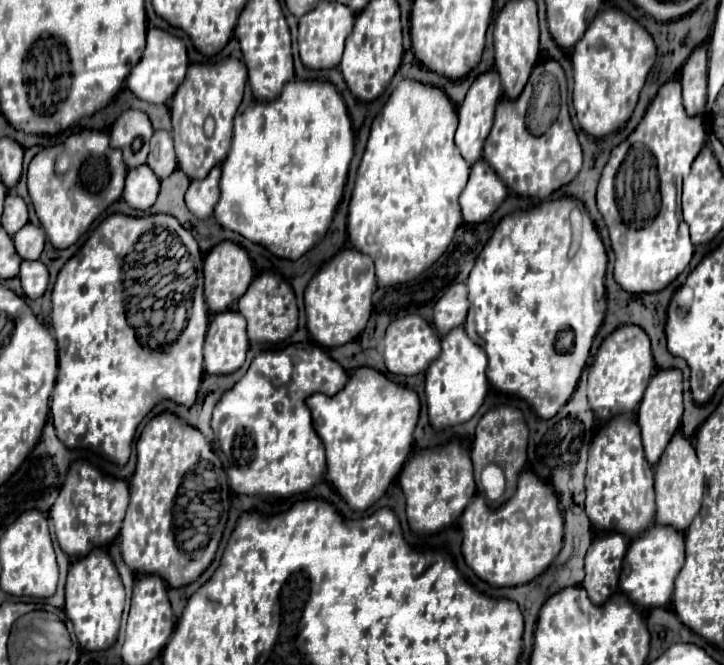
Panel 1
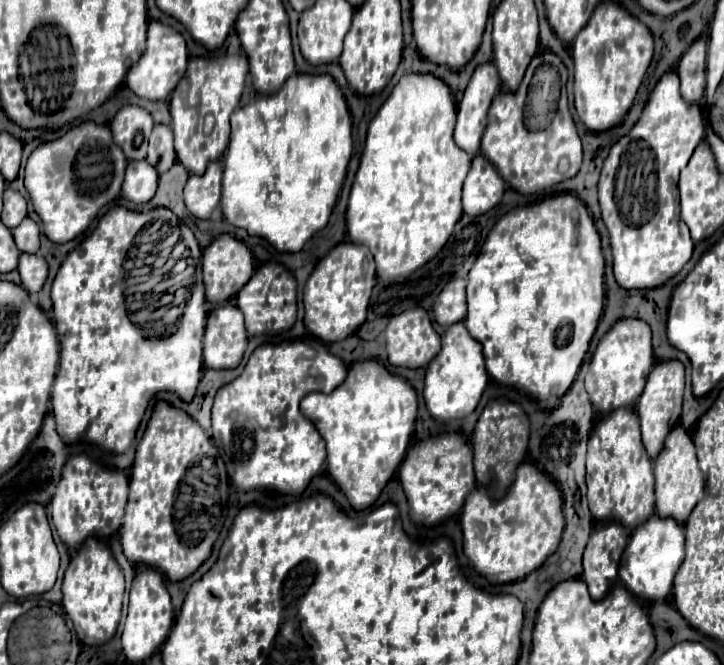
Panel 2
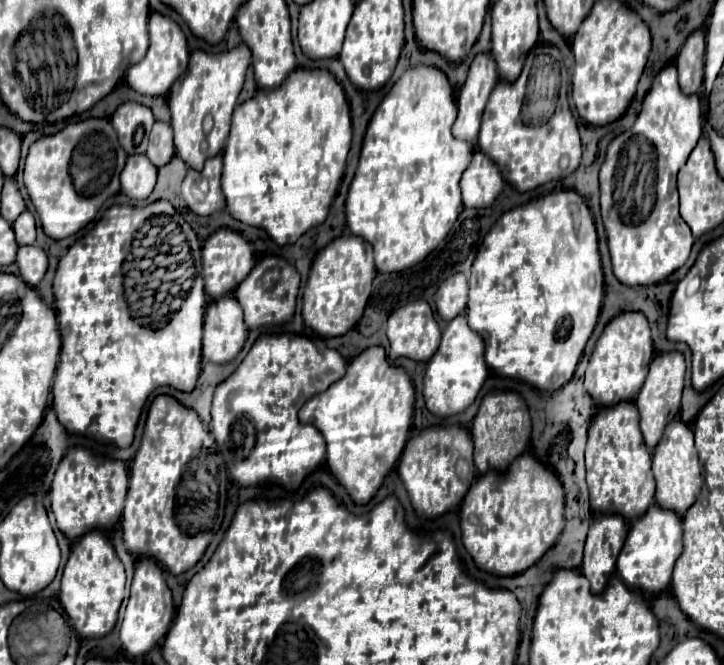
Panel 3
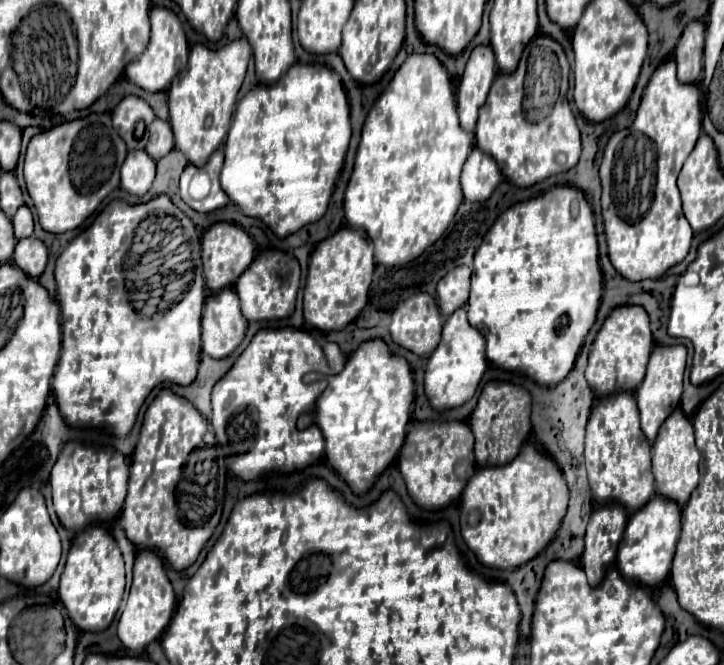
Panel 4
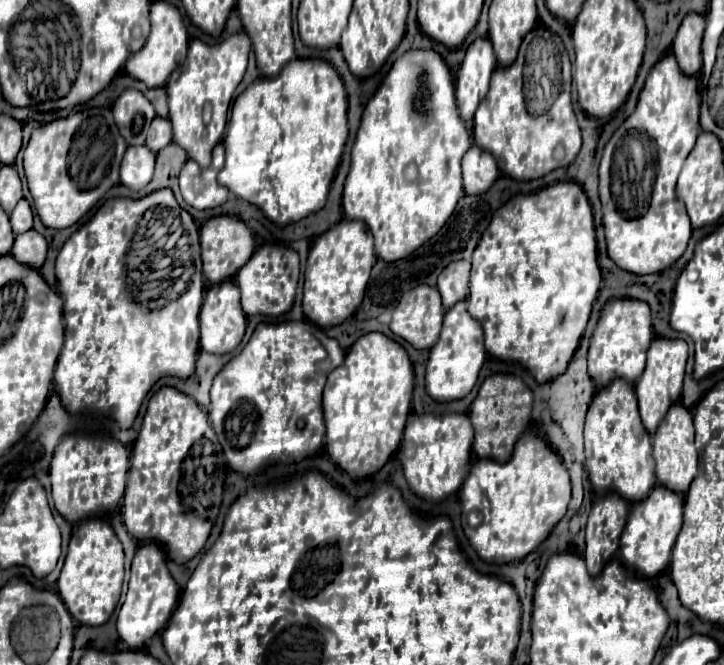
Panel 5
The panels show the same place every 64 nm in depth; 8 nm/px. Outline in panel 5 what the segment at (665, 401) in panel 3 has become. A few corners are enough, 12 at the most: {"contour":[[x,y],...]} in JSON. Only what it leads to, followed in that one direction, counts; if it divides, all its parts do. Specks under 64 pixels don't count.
{"contour":[[654,338],[634,384],[652,434],[680,400],[688,346]]}

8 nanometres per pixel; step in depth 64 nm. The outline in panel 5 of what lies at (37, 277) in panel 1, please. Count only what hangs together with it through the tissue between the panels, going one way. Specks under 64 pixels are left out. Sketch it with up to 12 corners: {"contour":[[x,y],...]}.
{"contour":[[34,228],[18,234],[16,260],[34,268],[44,264],[46,238]]}

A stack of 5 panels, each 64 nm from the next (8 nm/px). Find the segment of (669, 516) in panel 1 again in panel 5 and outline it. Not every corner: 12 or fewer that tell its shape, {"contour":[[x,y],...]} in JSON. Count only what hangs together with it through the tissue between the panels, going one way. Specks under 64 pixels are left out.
{"contour":[[672,404],[652,436],[658,484],[684,494],[698,474],[692,414]]}

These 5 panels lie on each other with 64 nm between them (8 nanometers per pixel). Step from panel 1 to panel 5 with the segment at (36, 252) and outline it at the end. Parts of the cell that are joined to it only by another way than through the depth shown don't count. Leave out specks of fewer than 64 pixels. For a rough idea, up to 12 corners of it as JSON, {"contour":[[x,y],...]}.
{"contour":[[22,198],[10,214],[14,234],[32,228],[32,210]]}

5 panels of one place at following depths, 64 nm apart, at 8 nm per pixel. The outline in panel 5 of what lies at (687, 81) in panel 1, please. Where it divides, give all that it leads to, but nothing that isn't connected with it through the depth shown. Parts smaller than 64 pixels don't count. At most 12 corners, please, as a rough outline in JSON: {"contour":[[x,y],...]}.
{"contour":[[690,12],[672,42],[680,70],[702,68],[704,14]]}

